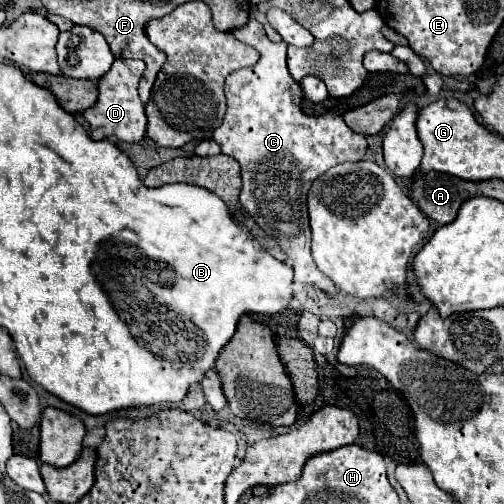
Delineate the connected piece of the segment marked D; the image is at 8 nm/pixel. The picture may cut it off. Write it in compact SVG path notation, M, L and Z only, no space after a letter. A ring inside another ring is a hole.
M117 58L111 66L111 70L99 78L99 98L97 102L83 112L83 118L89 122L91 126L90 137L99 141L109 136L115 136L123 142L139 142L145 136L147 130L147 118L145 118L145 106L139 100L137 94L137 84L139 78L145 72L145 64L143 60L125 60L125 58Z

